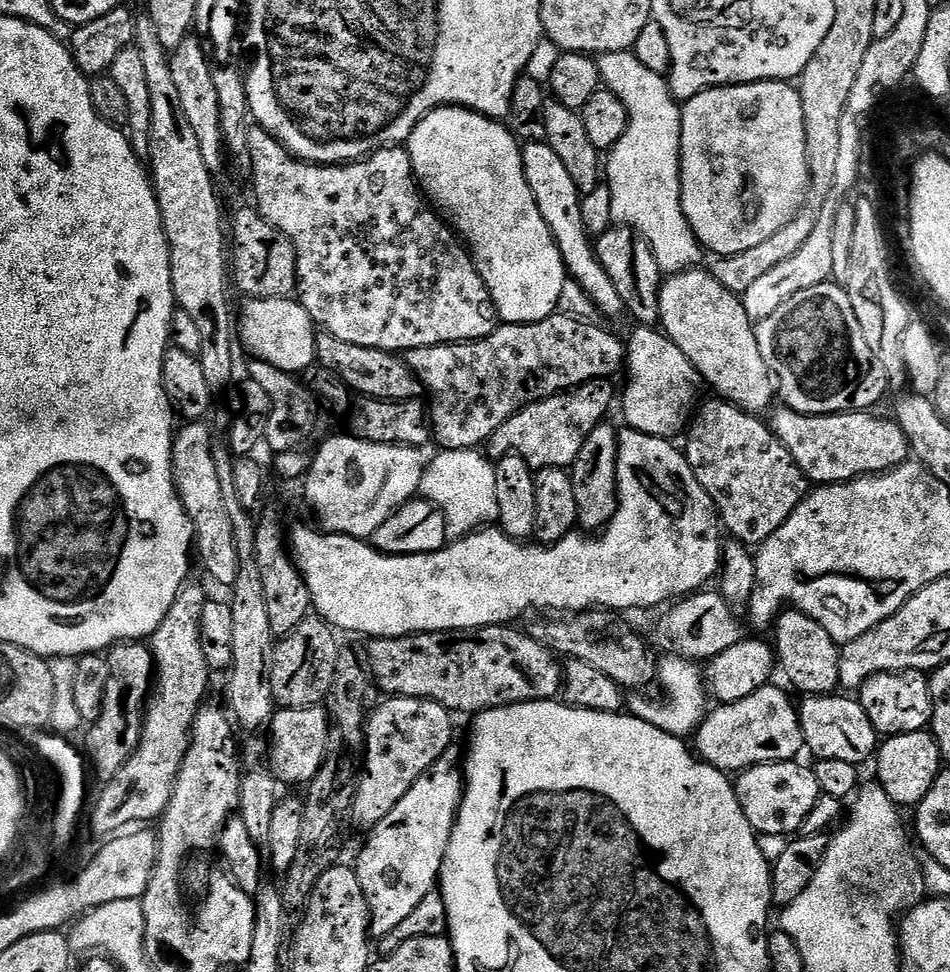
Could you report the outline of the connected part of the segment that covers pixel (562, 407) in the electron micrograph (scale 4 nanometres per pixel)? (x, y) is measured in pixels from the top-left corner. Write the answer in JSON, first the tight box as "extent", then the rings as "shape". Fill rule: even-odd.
{"extent":[491,379,612,470],"shape":[[[611,379],[587,380],[577,388],[567,392],[557,392],[555,396],[547,396],[544,400],[535,400],[521,410],[515,412],[492,435],[491,455],[520,456],[533,470],[542,468],[567,468],[578,458],[578,450],[582,450],[582,442],[599,424],[605,423],[608,407],[612,404]]]}

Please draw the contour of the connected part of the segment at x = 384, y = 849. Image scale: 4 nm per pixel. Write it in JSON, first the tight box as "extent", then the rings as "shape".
{"extent":[354,748,466,937],"shape":[[[447,748],[442,758],[417,778],[394,810],[369,831],[372,833],[360,857],[354,861],[358,882],[362,882],[362,894],[368,903],[373,937],[390,934],[390,930],[394,930],[394,926],[407,918],[418,907],[418,902],[437,887],[466,783],[462,752],[458,748]]]}

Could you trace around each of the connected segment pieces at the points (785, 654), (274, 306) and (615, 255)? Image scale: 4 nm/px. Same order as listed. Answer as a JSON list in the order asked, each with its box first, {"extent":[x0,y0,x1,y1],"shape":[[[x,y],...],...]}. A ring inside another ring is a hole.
[{"extent":[774,607,840,696],"shape":[[[789,607],[781,611],[774,621],[776,628],[776,640],[774,639],[774,651],[778,661],[779,671],[784,671],[784,676],[800,691],[800,694],[822,696],[832,694],[840,688],[840,649],[830,633],[814,618],[810,618],[805,612],[799,612],[797,608]]]},{"extent":[238,298,318,374],"shape":[[[248,298],[244,309],[238,312],[238,340],[244,343],[249,357],[265,360],[278,370],[293,374],[304,374],[317,363],[316,337],[318,329],[310,314],[300,305],[299,299]]]},{"extent":[594,226,662,326],"shape":[[[613,226],[607,228],[603,234],[595,237],[594,247],[596,256],[602,262],[606,274],[610,274],[610,282],[614,282],[614,290],[622,294],[627,315],[632,315],[636,322],[644,326],[656,326],[660,322],[660,286],[662,283],[662,273],[658,262],[652,253],[652,247],[646,242],[646,238],[632,228],[623,226]]]}]

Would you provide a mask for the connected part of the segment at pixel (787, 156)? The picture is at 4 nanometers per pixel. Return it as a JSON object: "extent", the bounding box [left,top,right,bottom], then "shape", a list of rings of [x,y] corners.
{"extent":[680,80,810,257],"shape":[[[763,80],[757,84],[728,84],[725,88],[707,88],[705,92],[699,92],[694,98],[683,101],[680,121],[682,122],[682,142],[680,143],[682,210],[694,230],[694,234],[709,253],[716,252],[717,257],[742,254],[742,250],[751,250],[753,246],[759,246],[760,243],[766,242],[766,238],[770,238],[775,232],[782,230],[782,226],[786,226],[786,222],[794,219],[797,210],[804,205],[804,197],[808,194],[810,181],[802,102],[799,91],[791,83],[783,80]]]}

